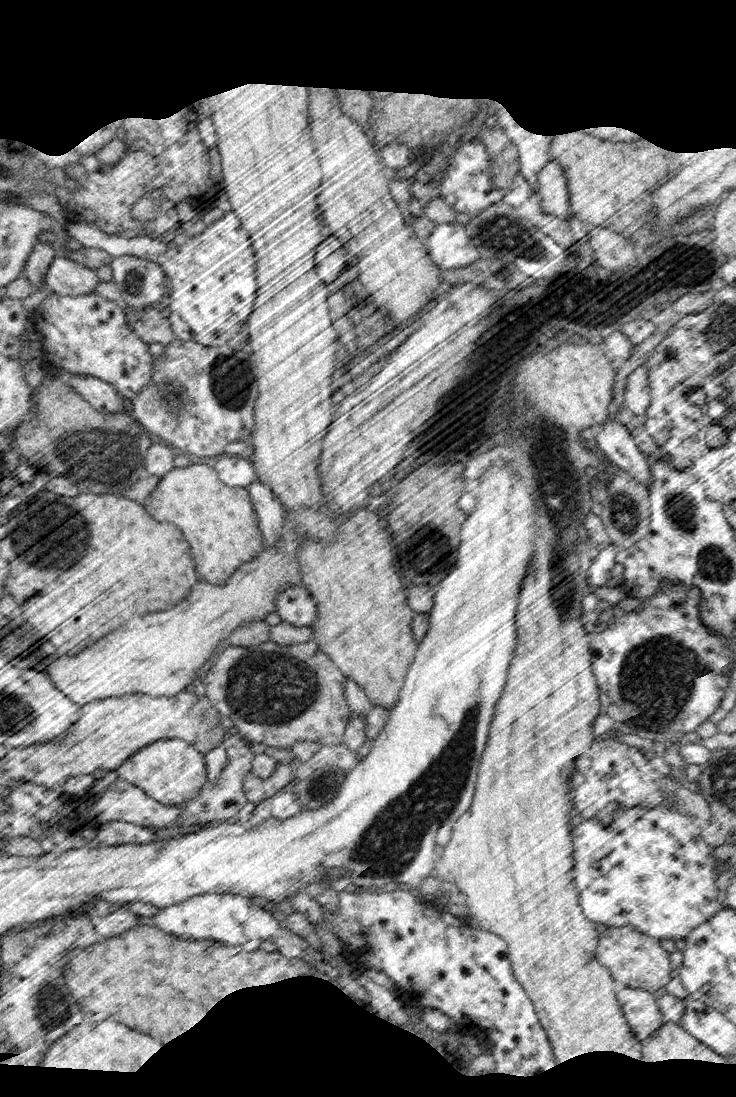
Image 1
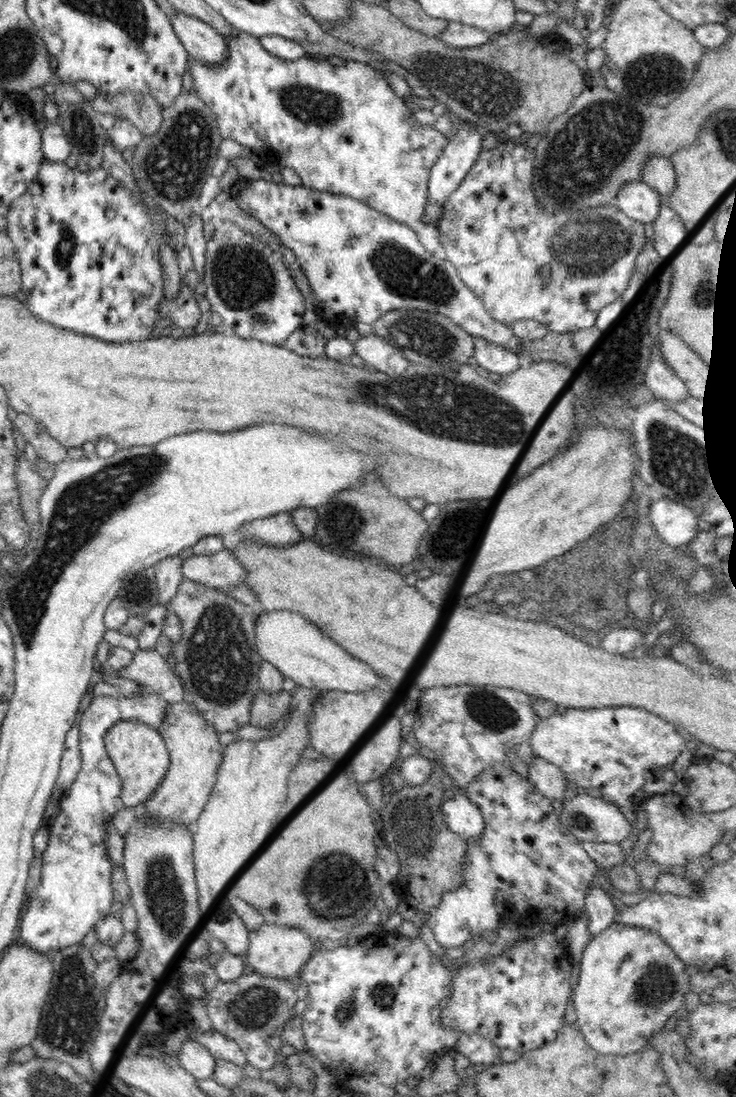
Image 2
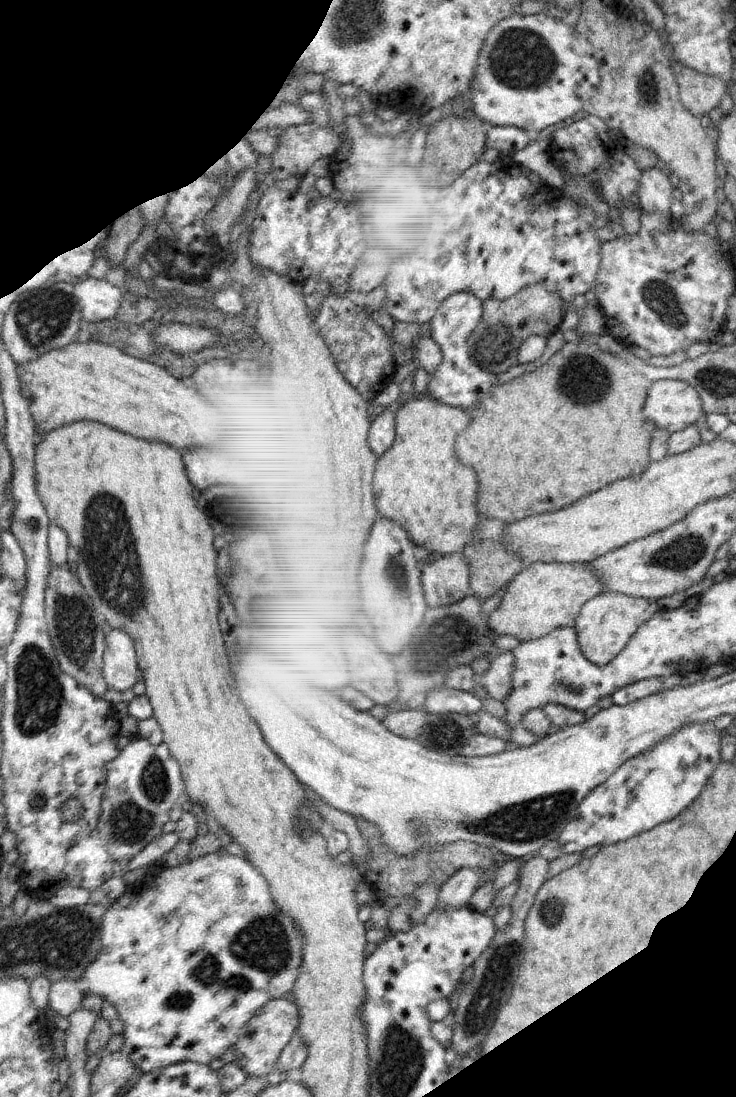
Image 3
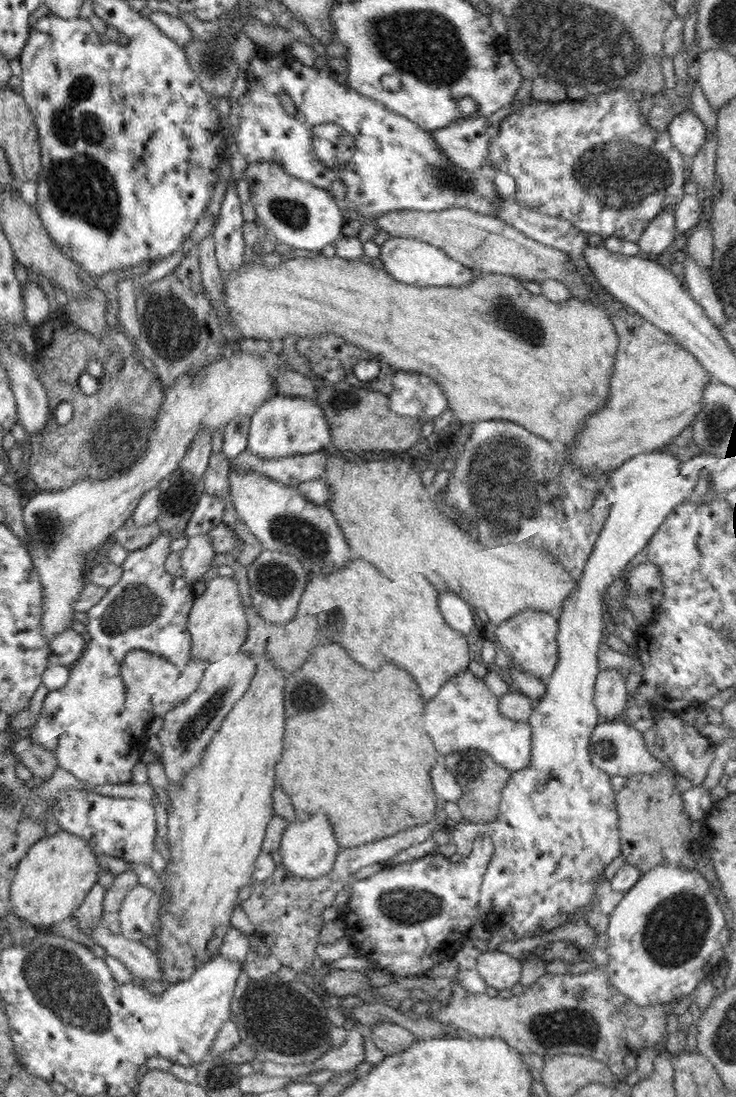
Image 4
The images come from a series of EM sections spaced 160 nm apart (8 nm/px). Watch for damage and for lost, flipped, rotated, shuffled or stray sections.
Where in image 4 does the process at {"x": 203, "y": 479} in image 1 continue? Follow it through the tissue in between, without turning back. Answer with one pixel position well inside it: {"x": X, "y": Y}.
{"x": 386, "y": 610}

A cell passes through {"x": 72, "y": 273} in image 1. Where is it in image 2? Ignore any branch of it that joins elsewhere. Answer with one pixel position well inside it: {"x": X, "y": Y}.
{"x": 601, "y": 912}

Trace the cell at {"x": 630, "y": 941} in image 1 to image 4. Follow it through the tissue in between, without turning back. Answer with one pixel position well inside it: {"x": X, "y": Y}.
{"x": 8, "y": 118}

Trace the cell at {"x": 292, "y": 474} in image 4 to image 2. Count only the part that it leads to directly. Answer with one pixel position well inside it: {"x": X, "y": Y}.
{"x": 222, "y": 571}

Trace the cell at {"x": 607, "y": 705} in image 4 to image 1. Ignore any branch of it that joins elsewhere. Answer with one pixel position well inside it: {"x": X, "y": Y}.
{"x": 150, "y": 325}

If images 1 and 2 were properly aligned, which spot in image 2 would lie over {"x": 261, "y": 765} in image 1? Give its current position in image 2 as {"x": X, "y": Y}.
{"x": 149, "y": 655}

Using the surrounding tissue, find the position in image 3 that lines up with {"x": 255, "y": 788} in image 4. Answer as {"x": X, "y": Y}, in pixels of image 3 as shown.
{"x": 663, "y": 480}

